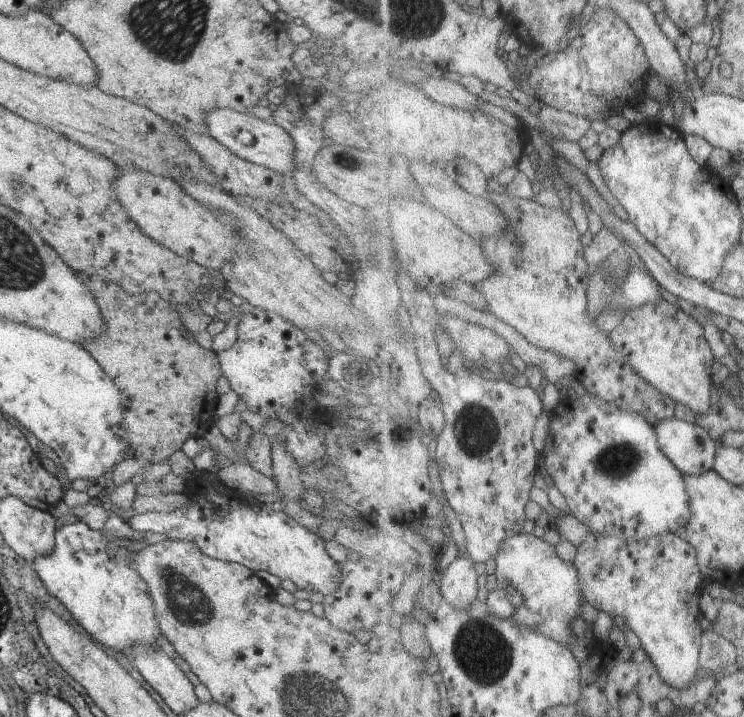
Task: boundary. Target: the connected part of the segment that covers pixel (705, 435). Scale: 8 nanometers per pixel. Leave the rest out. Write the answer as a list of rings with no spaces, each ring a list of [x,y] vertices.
[[[675,417],[663,421],[657,426],[657,430],[661,448],[686,475],[702,475],[715,469],[722,443],[712,436],[709,428],[702,427],[699,421],[689,424],[686,420]]]

